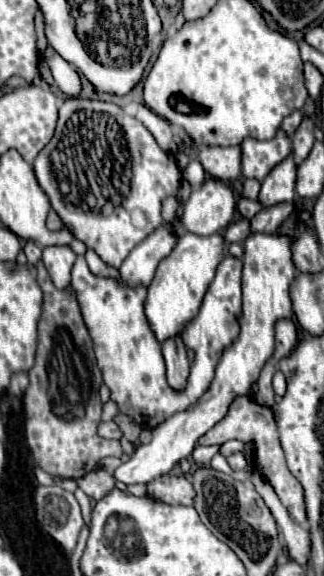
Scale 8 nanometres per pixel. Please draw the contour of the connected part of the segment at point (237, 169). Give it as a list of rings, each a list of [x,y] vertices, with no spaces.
[[[205,146],[199,150],[199,162],[203,164],[205,172],[209,172],[213,178],[231,182],[241,176],[241,148],[229,146]]]

